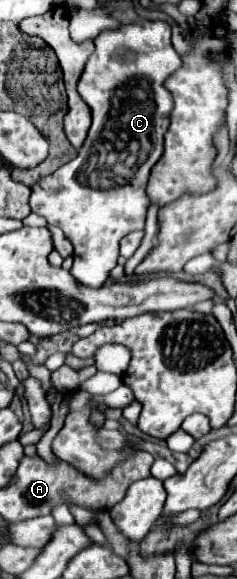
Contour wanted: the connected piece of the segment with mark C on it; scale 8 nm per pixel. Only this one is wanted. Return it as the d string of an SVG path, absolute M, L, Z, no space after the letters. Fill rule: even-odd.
M138 21L116 31L104 31L94 43L96 51L88 59L78 81L78 93L92 109L90 133L76 159L62 165L52 175L42 177L32 187L30 207L32 213L46 217L50 225L58 225L74 245L74 265L70 271L74 279L88 287L102 287L116 267L120 239L136 229L144 229L150 203L146 197L146 183L152 167L162 157L164 133L170 125L172 95L162 83L182 65L182 61L170 43L170 25L166 21Z

